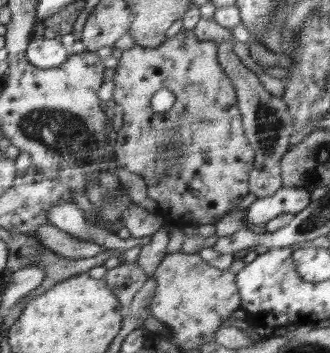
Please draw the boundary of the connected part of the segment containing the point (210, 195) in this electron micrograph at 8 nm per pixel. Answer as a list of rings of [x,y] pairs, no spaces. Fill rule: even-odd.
[[[182,28],[181,31],[171,38],[168,38],[166,42],[157,46],[157,48],[148,49],[135,45],[133,48],[130,48],[130,50],[124,51],[124,54],[122,54],[120,60],[118,60],[118,66],[115,68],[115,74],[112,80],[115,84],[113,98],[117,104],[122,106],[123,112],[123,124],[114,132],[117,139],[115,144],[116,161],[120,162],[121,166],[126,168],[126,170],[136,172],[146,180],[148,198],[151,198],[158,203],[158,214],[162,216],[164,224],[171,229],[177,230],[181,230],[185,226],[192,225],[196,222],[200,225],[216,224],[220,218],[229,213],[229,210],[232,210],[234,206],[242,202],[242,198],[248,194],[248,174],[251,174],[250,170],[255,166],[255,150],[251,147],[246,137],[246,132],[243,130],[242,111],[238,107],[238,98],[236,90],[232,86],[232,80],[227,76],[226,71],[220,67],[218,42],[197,39],[193,30]],[[161,88],[172,91],[175,96],[175,102],[170,110],[162,113],[154,112],[150,105],[152,96]],[[176,146],[178,146],[178,153],[175,153],[177,160],[175,160],[175,162],[163,162],[162,165],[158,165],[157,160],[159,159],[159,156],[163,155],[164,152],[168,152],[170,147],[176,152]]]

